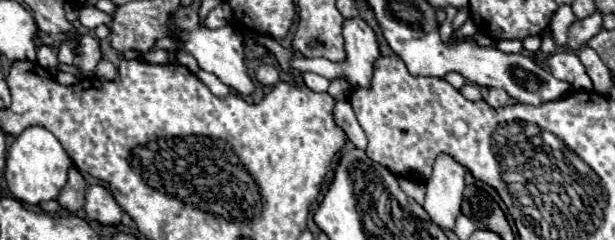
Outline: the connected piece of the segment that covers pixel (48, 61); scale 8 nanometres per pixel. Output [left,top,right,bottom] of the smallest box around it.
[38,45,58,69]

